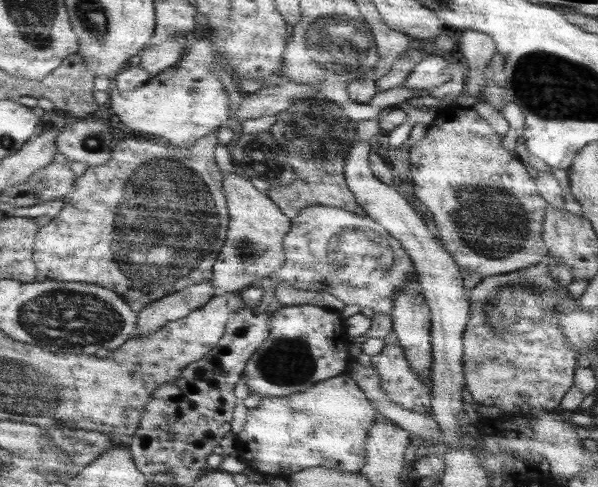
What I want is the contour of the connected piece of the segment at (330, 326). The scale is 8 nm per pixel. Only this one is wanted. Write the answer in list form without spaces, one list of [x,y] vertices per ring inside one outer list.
[[[284,306],[270,322],[270,338],[254,352],[248,362],[244,382],[250,396],[260,398],[288,398],[312,390],[320,382],[342,376],[352,364],[350,334],[346,318],[336,310],[320,306]]]

